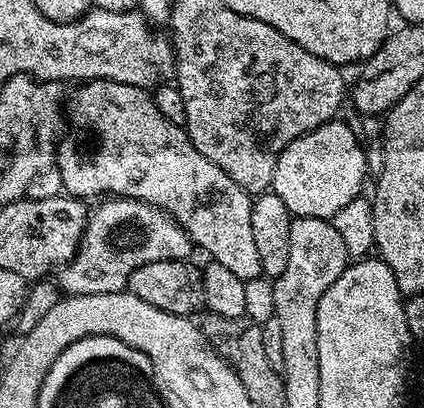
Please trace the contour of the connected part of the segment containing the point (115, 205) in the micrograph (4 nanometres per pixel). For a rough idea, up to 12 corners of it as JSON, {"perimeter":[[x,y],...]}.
{"perimeter":[[108,197],[59,268],[64,295],[123,291],[194,244],[161,207]]}

